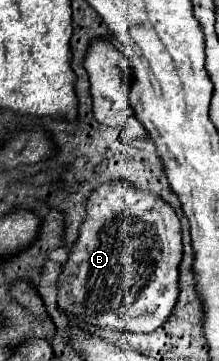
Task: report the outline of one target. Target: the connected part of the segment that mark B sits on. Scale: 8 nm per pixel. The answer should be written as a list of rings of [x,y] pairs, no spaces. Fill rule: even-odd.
[[[127,181],[103,183],[87,201],[87,217],[79,229],[77,245],[59,277],[57,307],[67,315],[79,315],[83,321],[109,327],[113,331],[149,333],[157,329],[177,303],[177,267],[181,261],[181,227],[173,207],[149,191],[139,191]]]

